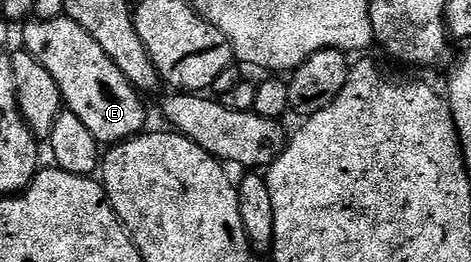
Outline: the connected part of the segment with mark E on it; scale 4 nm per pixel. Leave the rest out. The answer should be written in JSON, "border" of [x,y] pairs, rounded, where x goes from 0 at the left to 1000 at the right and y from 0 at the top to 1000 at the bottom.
{"border":[[[140,61],[115,76],[68,76],[51,107],[49,187],[72,214],[81,244],[106,275],[106,290],[115,290],[115,321],[123,321],[127,340],[130,393],[157,427],[174,473],[183,473],[183,492],[204,523],[206,542],[270,542],[308,508],[306,462],[314,435],[297,378],[304,374],[299,347],[287,344],[276,305],[259,290],[251,244],[242,244],[242,229],[217,198],[214,176],[204,164],[200,137],[191,137],[191,122],[183,122],[183,107]]]}

